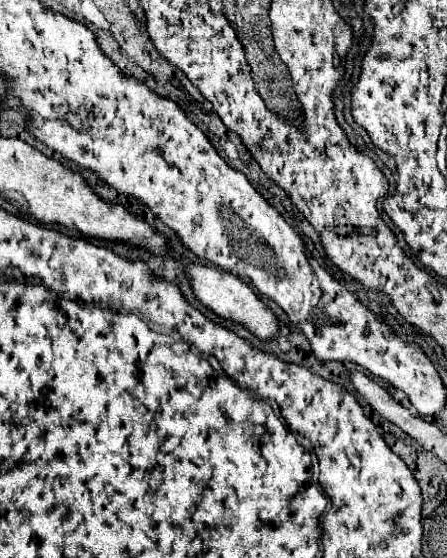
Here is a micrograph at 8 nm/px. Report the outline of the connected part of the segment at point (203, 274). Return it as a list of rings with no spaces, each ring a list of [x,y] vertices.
[[[187,265],[185,267],[189,273],[189,281],[191,287],[197,295],[197,299],[209,307],[211,311],[215,311],[219,317],[225,319],[233,319],[241,325],[245,325],[253,335],[257,335],[259,339],[271,339],[279,335],[279,321],[275,317],[275,313],[271,309],[267,309],[251,291],[249,285],[245,285],[243,281],[239,281],[235,275],[219,271],[219,269],[211,269],[211,267],[203,267],[203,265]]]

